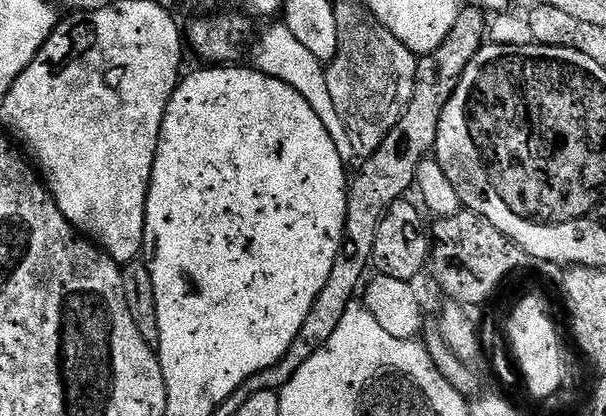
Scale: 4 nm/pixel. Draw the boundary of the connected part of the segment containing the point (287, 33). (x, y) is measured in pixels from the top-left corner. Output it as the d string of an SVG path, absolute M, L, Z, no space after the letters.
M274 22L270 29L263 34L253 45L254 60L253 67L258 71L292 86L316 110L316 115L320 117L320 122L324 122L324 130L332 134L332 142L336 142L336 150L342 155L342 159L350 162L355 159L352 138L348 138L348 130L344 130L344 122L340 122L340 114L336 114L336 105L332 102L332 94L328 94L328 78L326 77L326 68L323 61L316 58L316 54L311 54L304 45L297 39L292 30L288 30L285 22Z

